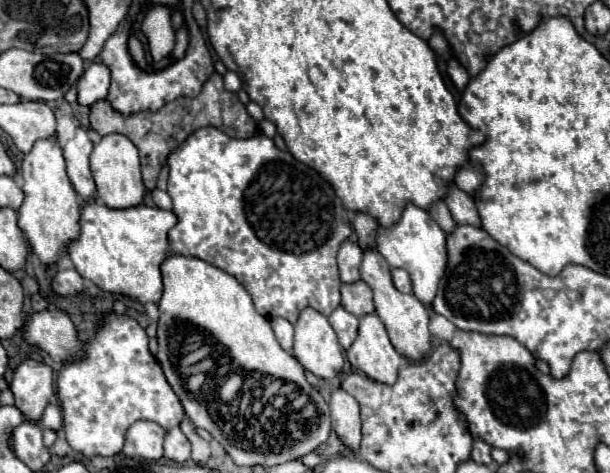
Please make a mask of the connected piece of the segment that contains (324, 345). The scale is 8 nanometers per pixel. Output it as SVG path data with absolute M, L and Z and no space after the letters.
M305 307L295 323L293 355L313 375L333 379L343 369L343 347L327 317Z

